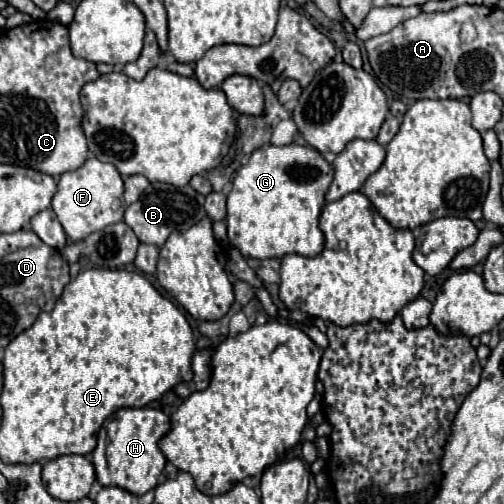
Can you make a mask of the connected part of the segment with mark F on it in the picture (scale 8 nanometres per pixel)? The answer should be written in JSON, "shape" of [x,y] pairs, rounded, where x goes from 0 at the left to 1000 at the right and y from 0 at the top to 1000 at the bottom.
{"shape":[[[175,312],[159,335],[119,347],[115,379],[103,391],[103,415],[115,438],[123,442],[127,462],[143,478],[167,478],[179,462],[190,462],[222,442],[242,438],[250,415],[242,383],[246,383],[246,367],[234,335],[218,323],[194,319],[190,312]]]}

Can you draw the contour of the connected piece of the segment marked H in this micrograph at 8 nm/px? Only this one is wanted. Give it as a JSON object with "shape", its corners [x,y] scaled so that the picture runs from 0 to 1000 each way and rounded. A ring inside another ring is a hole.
{"shape":[[[238,812],[218,823],[194,855],[194,879],[183,895],[190,954],[206,966],[230,962],[266,982],[286,982],[306,970],[325,938],[329,907],[313,891],[313,875],[337,855],[337,827],[313,812]]]}

